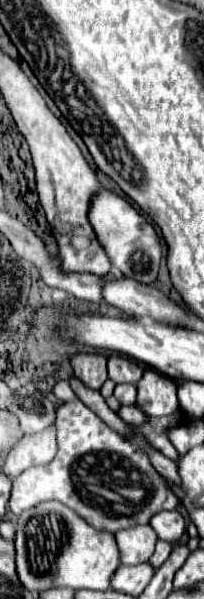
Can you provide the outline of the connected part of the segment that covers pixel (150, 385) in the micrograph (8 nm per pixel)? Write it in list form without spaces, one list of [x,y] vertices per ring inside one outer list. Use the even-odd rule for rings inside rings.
[[[145,369],[141,381],[137,383],[137,405],[153,417],[171,415],[179,409],[177,383],[155,369]]]

